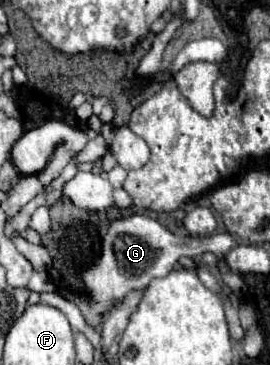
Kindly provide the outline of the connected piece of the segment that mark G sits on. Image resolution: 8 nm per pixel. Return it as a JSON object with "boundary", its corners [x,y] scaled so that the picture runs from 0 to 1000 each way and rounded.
{"boundary":[[[493,586],[478,597],[448,597],[411,608],[389,658],[381,658],[381,701],[367,701],[322,740],[307,740],[300,762],[315,784],[337,795],[337,827],[330,822],[278,822],[285,838],[300,844],[322,888],[359,899],[396,849],[456,816],[456,805],[478,805],[485,795],[537,789],[559,767],[619,756],[656,712],[670,701],[707,701],[730,707],[752,690],[789,690],[804,707],[826,707],[878,663],[863,658],[856,641],[781,641],[767,652],[707,652],[707,647],[656,647],[626,636],[611,619],[596,619],[581,603],[530,592],[530,586]]]}

